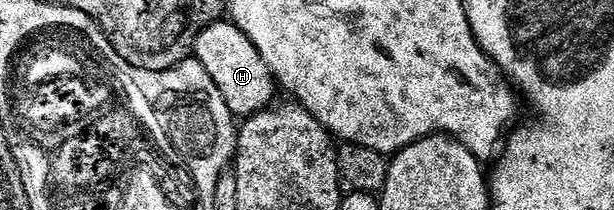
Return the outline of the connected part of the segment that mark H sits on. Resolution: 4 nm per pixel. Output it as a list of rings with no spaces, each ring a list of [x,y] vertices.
[[[217,21],[202,29],[196,38],[194,57],[203,65],[206,73],[210,73],[214,85],[218,85],[218,93],[222,93],[233,116],[256,115],[273,106],[278,84],[272,78],[266,61],[262,61],[258,49],[254,49],[250,37],[246,37],[246,33],[242,33],[242,29],[238,29],[235,23]]]

